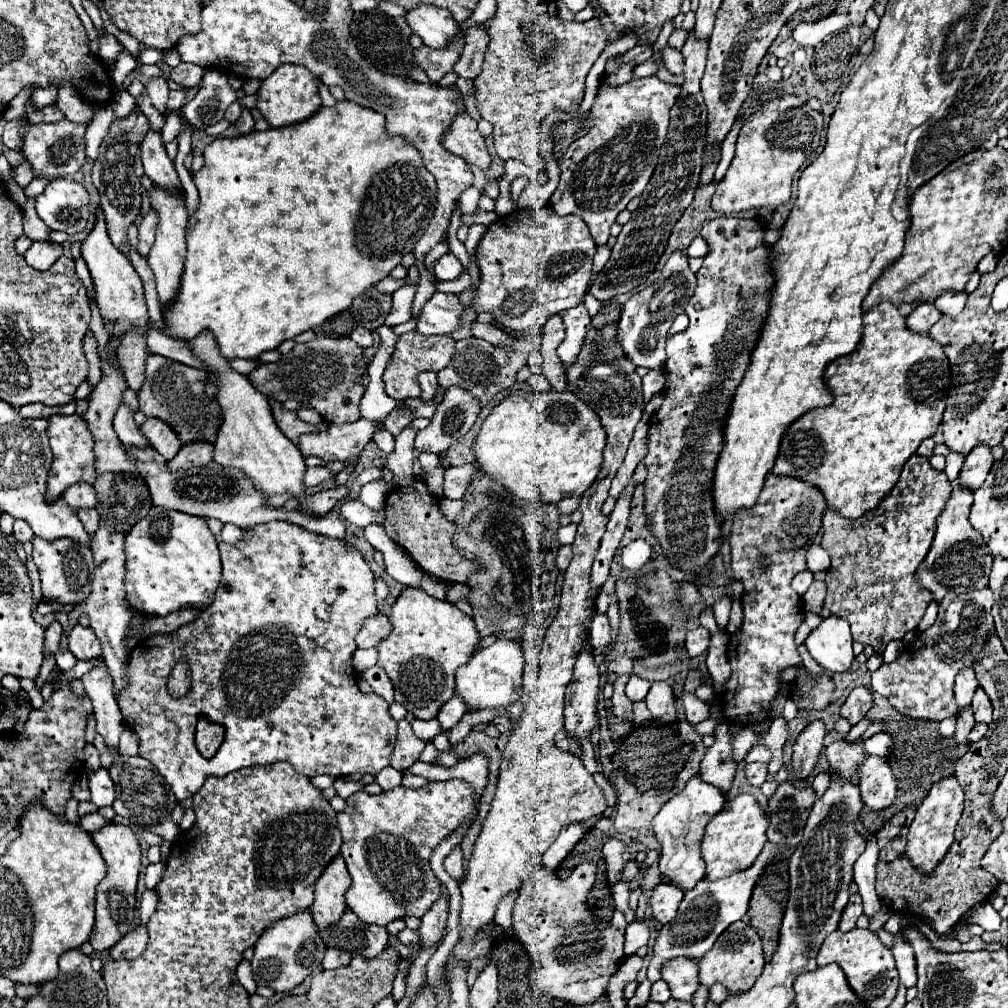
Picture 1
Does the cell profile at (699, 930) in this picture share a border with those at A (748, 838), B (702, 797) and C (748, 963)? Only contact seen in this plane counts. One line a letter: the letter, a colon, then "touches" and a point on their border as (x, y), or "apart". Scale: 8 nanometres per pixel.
A: touches (740, 869)
B: touches (694, 885)
C: touches (718, 937)

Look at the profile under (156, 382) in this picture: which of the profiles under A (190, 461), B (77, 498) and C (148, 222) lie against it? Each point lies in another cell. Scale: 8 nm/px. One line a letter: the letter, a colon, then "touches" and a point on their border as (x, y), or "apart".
A: touches (198, 440)
B: apart
C: apart

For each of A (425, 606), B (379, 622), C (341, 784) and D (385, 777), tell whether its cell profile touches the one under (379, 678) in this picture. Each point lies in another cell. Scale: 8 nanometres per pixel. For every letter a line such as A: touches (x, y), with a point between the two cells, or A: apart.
A: touches (388, 678)
B: apart
C: apart
D: apart

